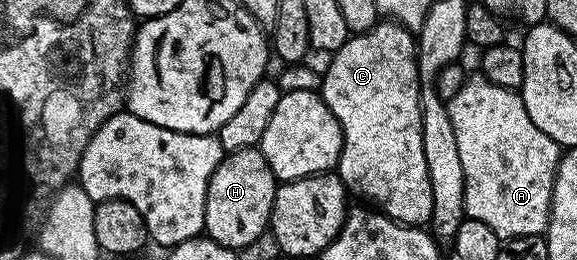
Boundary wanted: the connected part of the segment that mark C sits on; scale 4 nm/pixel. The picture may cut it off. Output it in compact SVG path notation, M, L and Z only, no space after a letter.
M379 22L371 30L350 35L349 40L340 50L332 53L329 69L324 69L321 77L321 87L319 94L325 99L325 105L335 114L335 118L341 127L343 134L343 146L341 156L337 160L335 169L336 175L341 177L346 189L362 192L366 196L368 203L379 206L380 211L399 224L410 226L428 225L431 218L431 178L427 174L427 158L423 158L423 134L421 133L421 79L417 73L417 42L414 33L396 22Z

